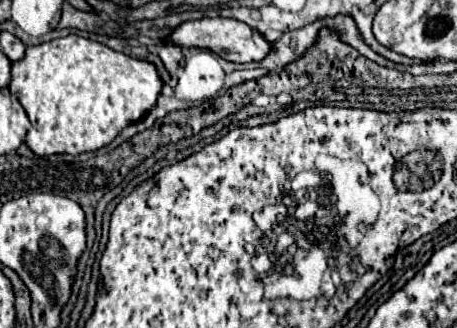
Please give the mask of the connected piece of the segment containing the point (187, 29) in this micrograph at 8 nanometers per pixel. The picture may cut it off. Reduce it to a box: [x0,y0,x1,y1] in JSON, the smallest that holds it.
[167,16,269,62]

